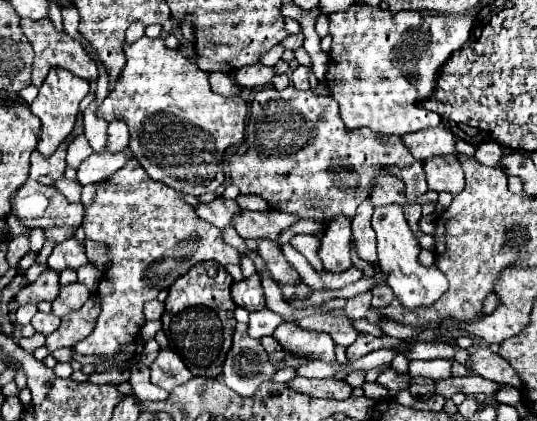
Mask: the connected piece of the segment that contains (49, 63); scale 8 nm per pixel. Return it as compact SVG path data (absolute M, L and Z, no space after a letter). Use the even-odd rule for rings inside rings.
M22 18L20 20L20 28L24 30L26 38L30 40L32 48L34 48L34 64L32 64L32 84L36 88L42 86L46 74L50 72L50 68L64 68L70 70L74 76L86 80L86 82L96 82L98 80L98 66L92 60L92 56L82 48L82 44L78 40L74 40L72 36L68 36L66 32L58 32L54 28L54 24L46 18L46 20L30 20L30 18Z

